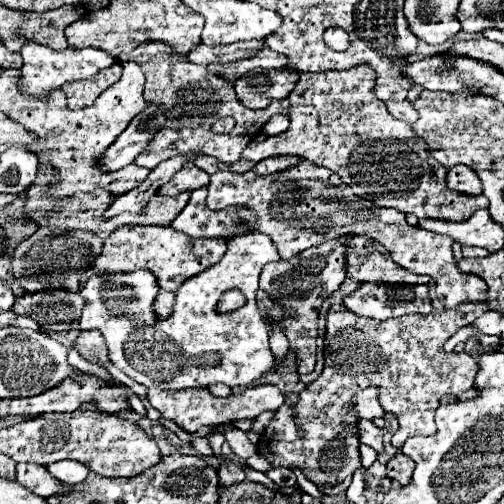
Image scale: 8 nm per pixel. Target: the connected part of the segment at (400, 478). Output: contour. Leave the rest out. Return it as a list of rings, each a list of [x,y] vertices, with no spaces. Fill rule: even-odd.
[[[398,451],[398,453],[388,461],[386,469],[388,469],[386,475],[388,475],[390,479],[398,481],[400,485],[406,485],[406,483],[410,481],[410,477],[412,477],[414,461],[412,461],[410,457],[406,457],[402,451]]]

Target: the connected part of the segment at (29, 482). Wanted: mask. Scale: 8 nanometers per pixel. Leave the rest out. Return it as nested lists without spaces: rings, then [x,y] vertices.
[[[18,463],[16,465],[16,481],[24,485],[28,491],[48,499],[52,493],[58,493],[66,489],[68,485],[60,483],[56,477],[52,477],[46,467],[32,465],[32,463]]]

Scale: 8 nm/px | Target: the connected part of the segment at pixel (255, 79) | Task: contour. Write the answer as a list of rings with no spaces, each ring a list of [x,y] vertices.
[[[252,69],[234,81],[240,103],[248,109],[264,109],[274,99],[286,99],[296,87],[298,73],[288,69]]]

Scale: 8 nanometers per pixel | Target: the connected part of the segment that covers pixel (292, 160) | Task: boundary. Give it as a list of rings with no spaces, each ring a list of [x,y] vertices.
[[[286,155],[286,157],[270,157],[270,159],[260,161],[252,171],[256,171],[258,175],[272,175],[272,173],[280,173],[284,169],[290,169],[290,167],[294,167],[298,163],[300,163],[300,159],[298,157],[292,157],[292,155]]]

